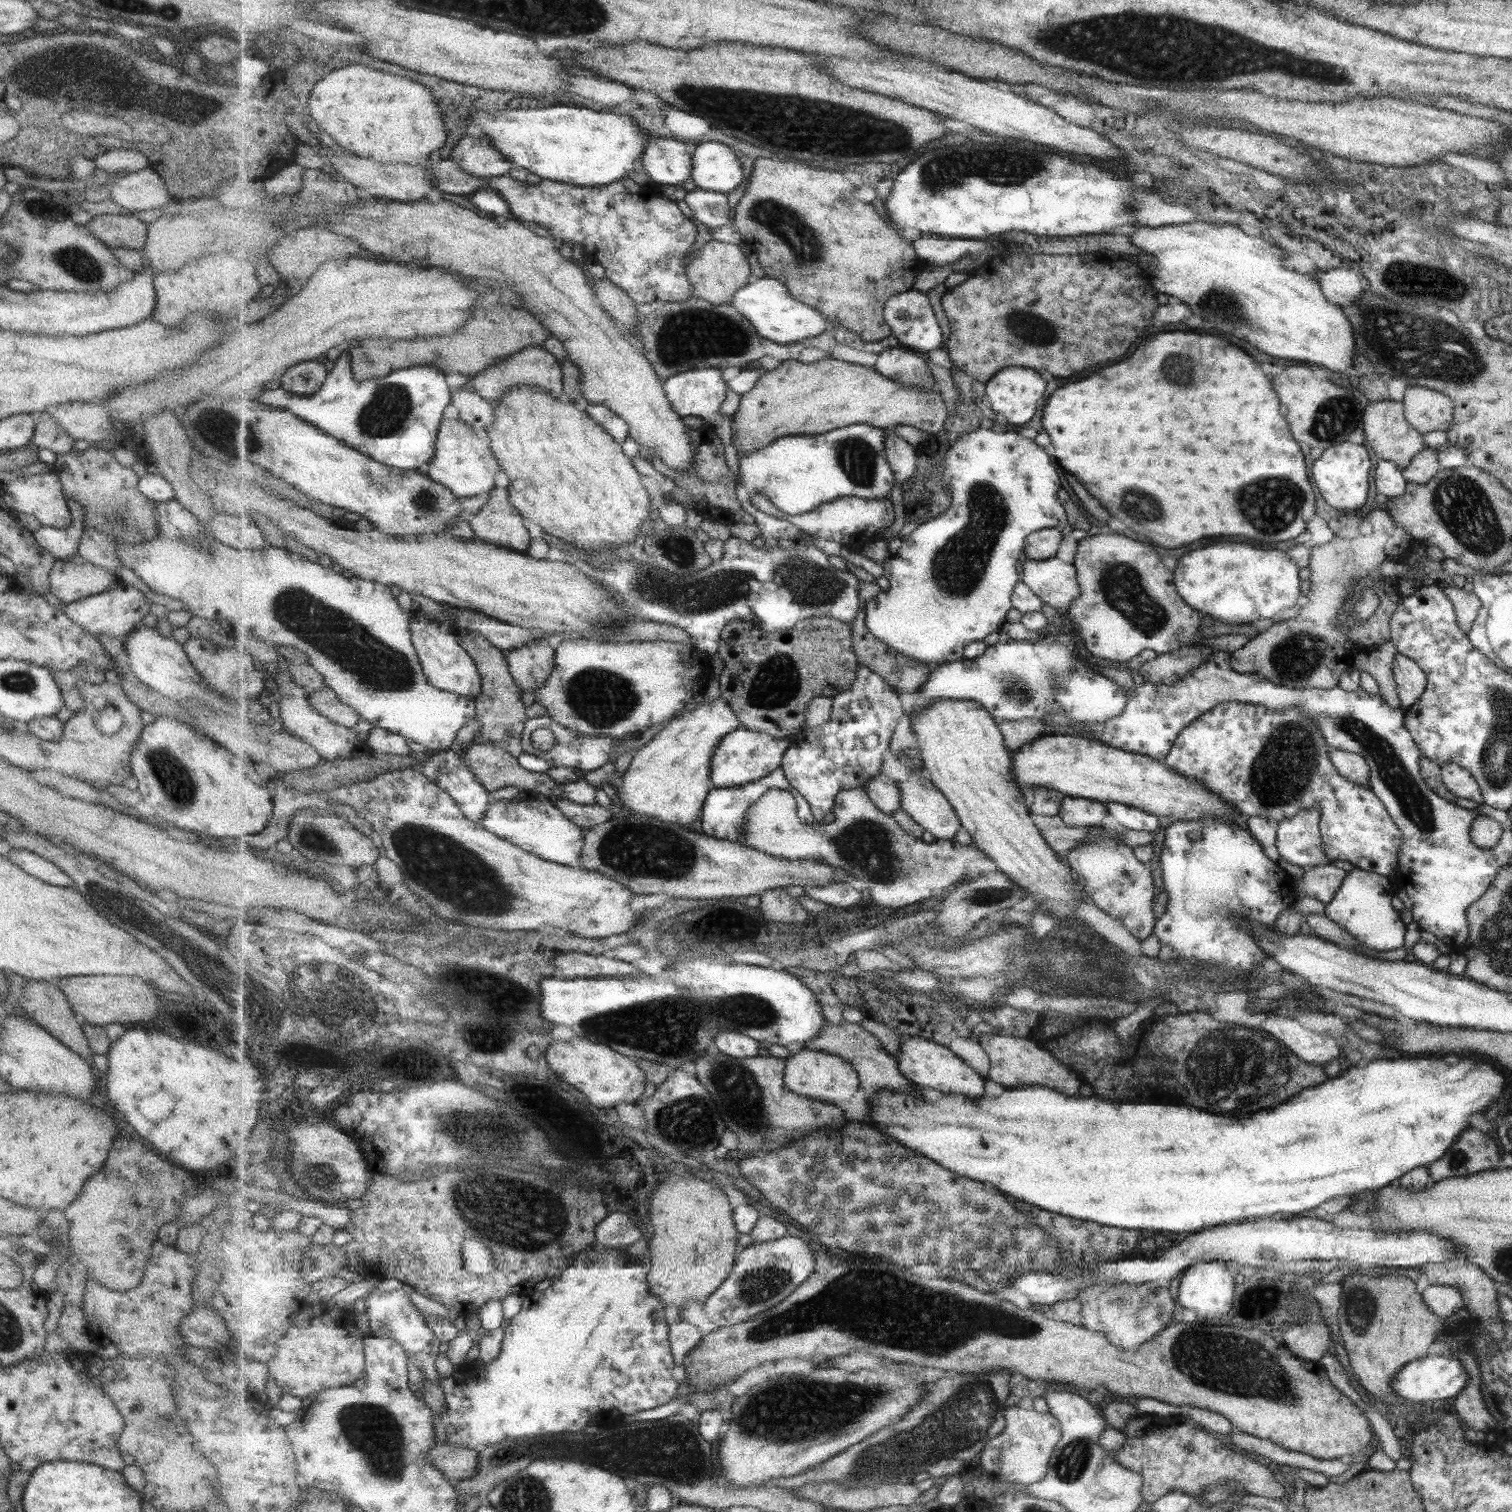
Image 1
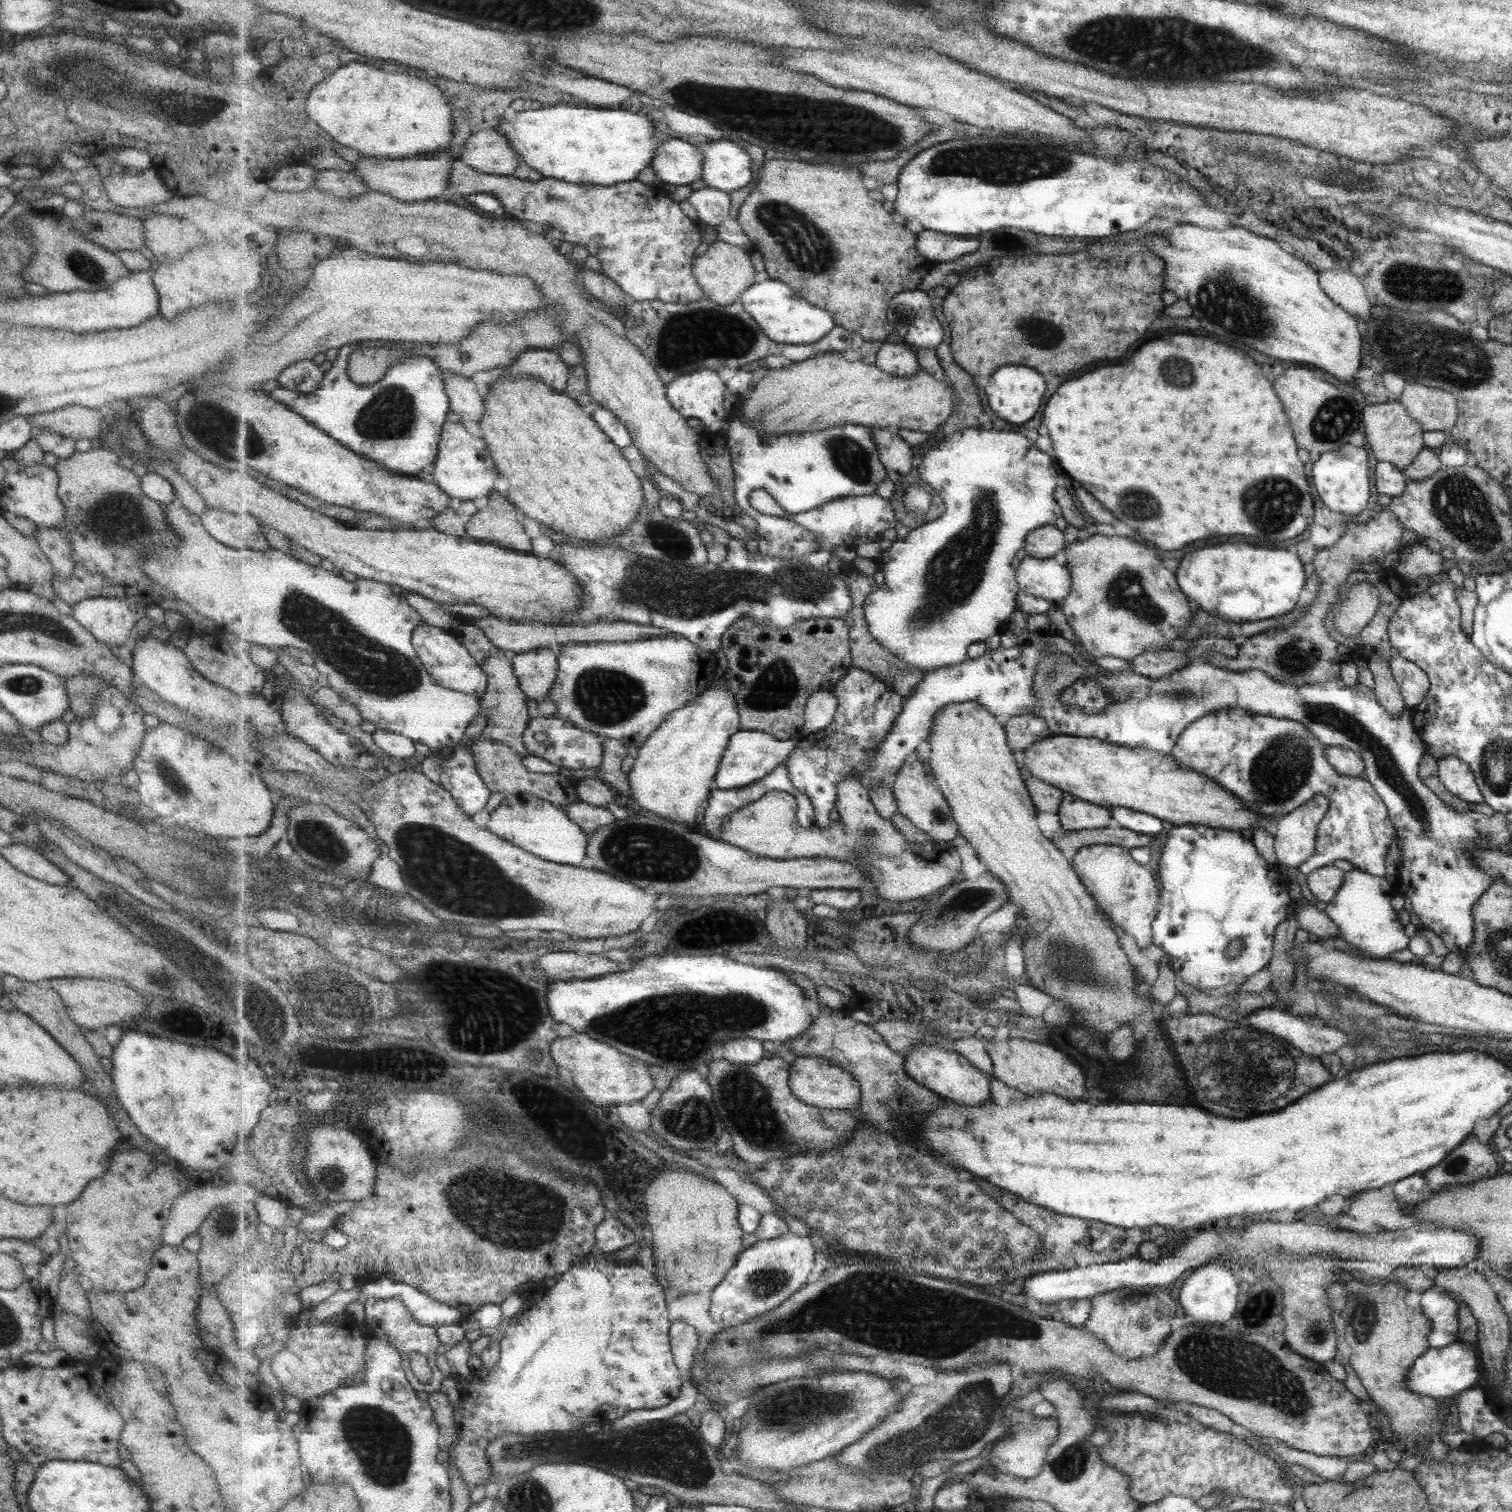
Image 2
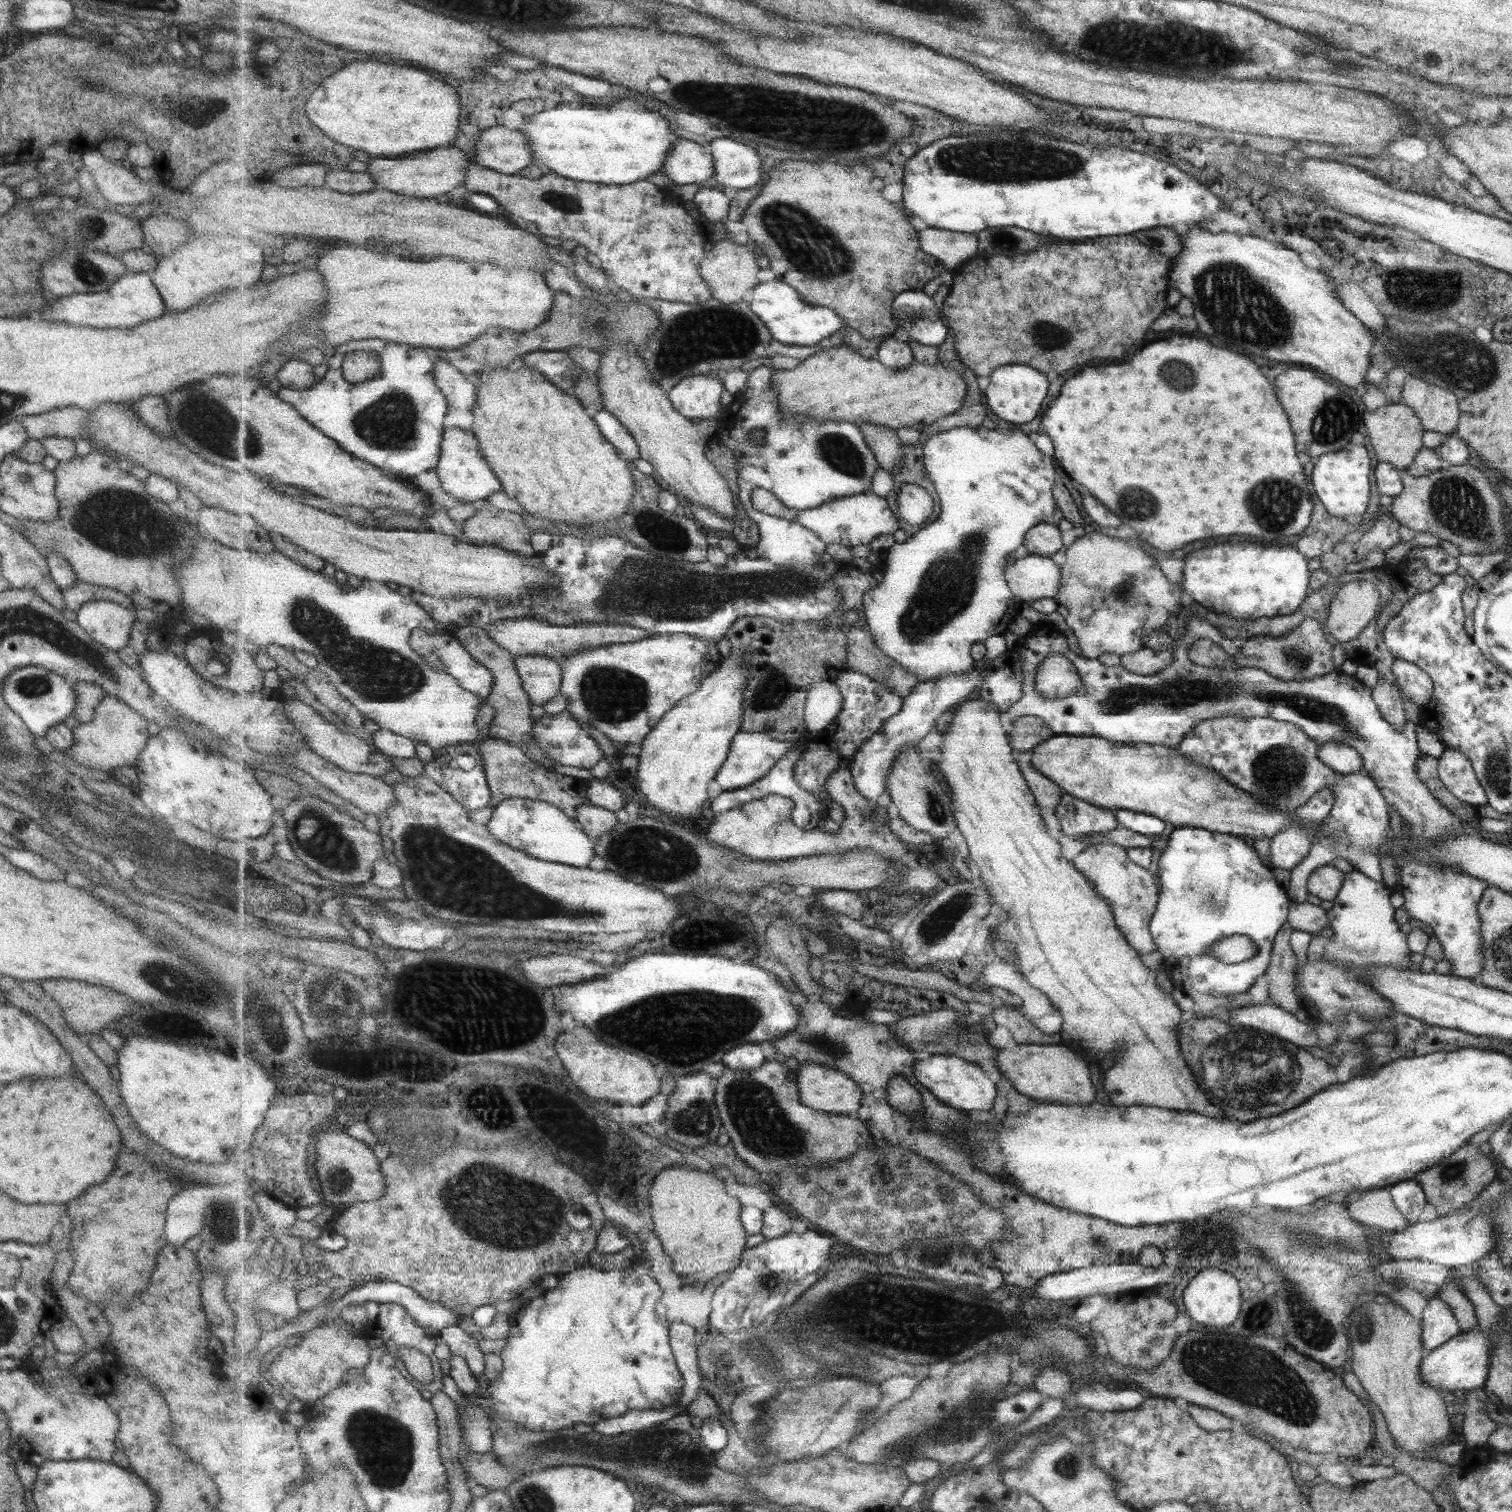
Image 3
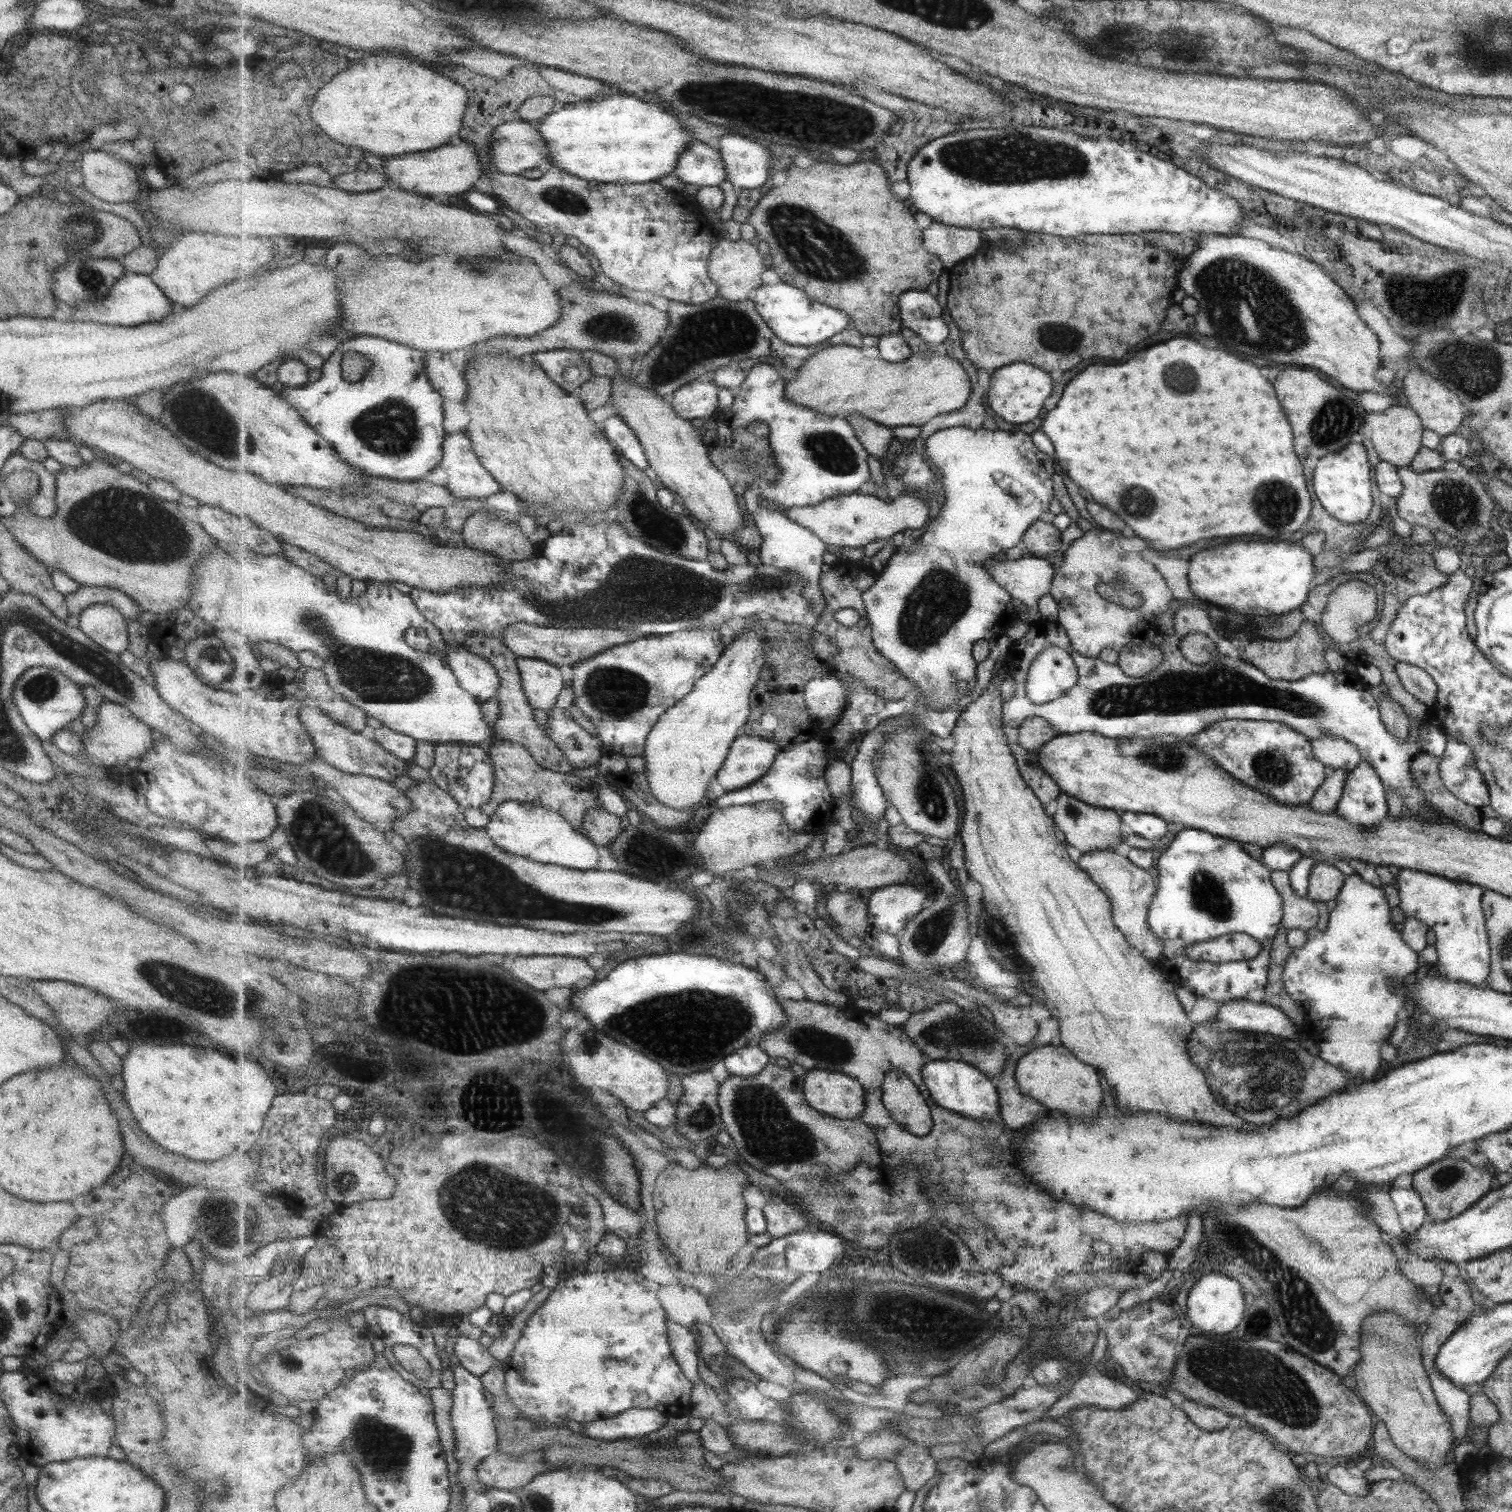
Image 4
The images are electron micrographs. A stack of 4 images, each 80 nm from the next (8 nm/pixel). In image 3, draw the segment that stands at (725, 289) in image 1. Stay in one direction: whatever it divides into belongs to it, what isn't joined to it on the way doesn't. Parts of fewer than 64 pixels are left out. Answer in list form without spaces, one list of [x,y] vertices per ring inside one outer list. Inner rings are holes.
[[[729,238],[717,242],[706,254],[700,266],[701,276],[709,285],[712,298],[721,300],[723,304],[737,304],[748,300],[750,293],[760,283],[757,274],[757,255],[753,252],[753,244],[743,245],[731,241]]]

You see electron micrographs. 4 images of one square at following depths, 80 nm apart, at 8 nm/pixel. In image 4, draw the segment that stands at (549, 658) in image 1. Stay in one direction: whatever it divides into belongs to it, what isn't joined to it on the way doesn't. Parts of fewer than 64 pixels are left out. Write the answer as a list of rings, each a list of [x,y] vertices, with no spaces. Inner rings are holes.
[[[518,657],[518,666],[531,706],[546,712],[555,708],[557,699],[567,685],[562,668],[529,657]]]

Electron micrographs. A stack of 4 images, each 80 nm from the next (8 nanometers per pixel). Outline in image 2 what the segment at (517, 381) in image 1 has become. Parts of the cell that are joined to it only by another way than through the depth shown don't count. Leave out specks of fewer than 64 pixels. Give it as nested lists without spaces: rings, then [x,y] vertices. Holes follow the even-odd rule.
[[[533,349],[520,355],[512,365],[506,366],[507,377],[523,377],[530,375],[555,389],[557,393],[564,393],[571,376],[570,365],[567,364],[559,352],[549,349]]]

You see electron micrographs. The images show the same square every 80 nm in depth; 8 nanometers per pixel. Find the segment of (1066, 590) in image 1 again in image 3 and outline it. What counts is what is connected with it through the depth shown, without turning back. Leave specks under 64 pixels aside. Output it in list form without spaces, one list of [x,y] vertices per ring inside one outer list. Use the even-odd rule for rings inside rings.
[[[1031,554],[1008,565],[1006,575],[1017,598],[1027,603],[1053,599],[1061,580],[1060,567],[1050,557]]]

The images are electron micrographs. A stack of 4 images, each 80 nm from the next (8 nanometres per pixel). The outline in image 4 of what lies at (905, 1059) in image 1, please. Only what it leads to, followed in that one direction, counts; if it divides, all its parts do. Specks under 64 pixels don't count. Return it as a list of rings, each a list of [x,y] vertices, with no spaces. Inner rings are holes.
[[[953,1059],[932,1060],[925,1063],[923,1075],[936,1103],[944,1109],[977,1120],[994,1120],[991,1116],[1000,1112],[1000,1092],[997,1085],[976,1065]]]

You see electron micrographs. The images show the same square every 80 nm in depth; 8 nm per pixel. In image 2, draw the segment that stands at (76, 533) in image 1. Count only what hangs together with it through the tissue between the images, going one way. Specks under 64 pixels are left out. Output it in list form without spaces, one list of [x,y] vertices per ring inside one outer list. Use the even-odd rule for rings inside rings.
[[[50,527],[37,528],[34,538],[40,551],[48,558],[55,575],[66,577],[74,567],[70,538]]]

